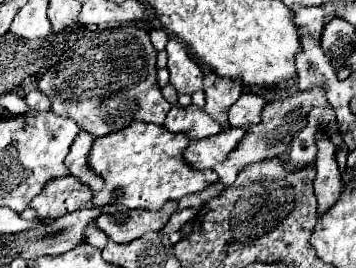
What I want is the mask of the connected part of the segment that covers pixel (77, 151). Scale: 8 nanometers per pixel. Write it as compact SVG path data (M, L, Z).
M80 129L78 137L74 139L70 153L66 155L66 167L70 171L70 175L74 175L80 183L90 185L92 191L100 189L100 185L104 181L100 181L100 177L96 177L96 173L92 173L92 169L88 169L88 149L92 147L94 135L90 135L88 131Z

